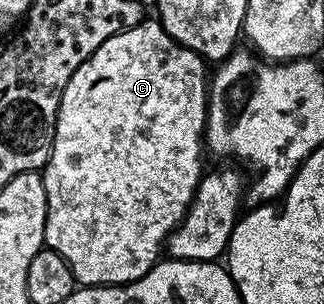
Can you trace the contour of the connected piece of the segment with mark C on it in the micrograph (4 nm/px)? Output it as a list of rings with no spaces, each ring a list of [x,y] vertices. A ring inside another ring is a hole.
[[[144,18],[142,23],[135,27],[124,27],[97,53],[93,53],[69,77],[69,85],[65,85],[65,93],[61,93],[61,105],[55,122],[55,140],[51,156],[47,166],[42,168],[41,174],[45,181],[45,193],[47,194],[47,216],[45,217],[44,244],[50,250],[61,253],[73,269],[73,277],[76,284],[84,287],[118,287],[125,283],[132,283],[155,264],[160,262],[161,252],[164,250],[167,237],[178,227],[179,223],[187,215],[191,202],[195,197],[195,190],[199,187],[199,181],[205,174],[203,167],[203,155],[205,156],[205,132],[207,129],[207,97],[209,94],[209,67],[205,60],[193,49],[179,44],[166,32],[162,24],[154,18]]]

